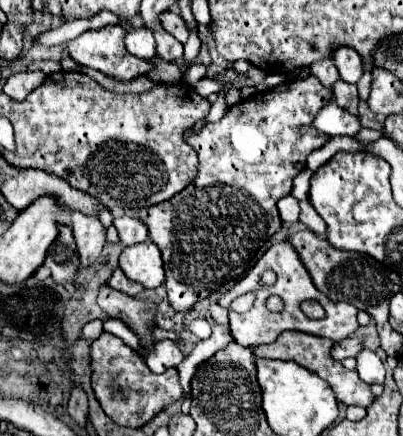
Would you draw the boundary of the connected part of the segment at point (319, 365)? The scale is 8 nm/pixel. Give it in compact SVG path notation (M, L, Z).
M283 332L273 344L267 344L267 346L257 346L253 348L253 352L257 356L263 356L263 358L279 358L279 360L293 360L301 366L305 366L307 370L319 374L323 380L327 380L328 384L333 388L335 396L339 402L343 404L357 404L357 406L369 406L373 402L373 394L369 390L369 386L359 378L356 370L347 370L343 367L340 361L335 361L329 352L331 352L331 346L333 342L327 340L327 338L319 338L319 336L311 336L311 334L305 334L305 332Z

